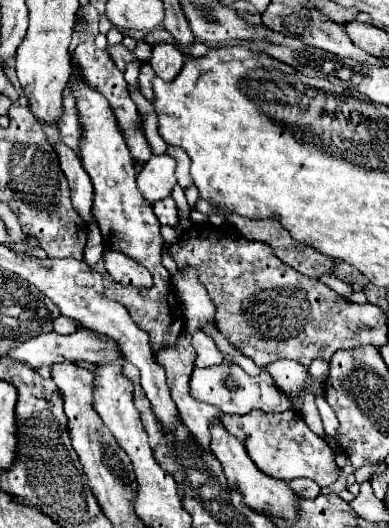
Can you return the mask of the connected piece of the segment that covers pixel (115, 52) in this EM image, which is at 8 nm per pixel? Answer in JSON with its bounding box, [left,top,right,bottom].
[108,44,134,70]

